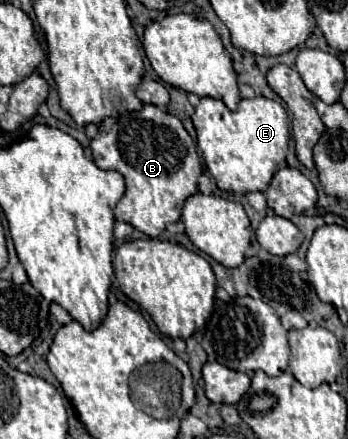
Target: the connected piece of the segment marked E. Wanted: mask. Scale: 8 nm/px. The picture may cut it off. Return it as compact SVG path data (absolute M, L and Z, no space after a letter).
M255 96L249 100L241 100L239 108L235 112L231 112L221 100L201 98L201 102L193 114L193 126L197 130L197 146L203 154L205 166L207 166L209 174L215 178L219 190L239 192L239 194L247 194L253 190L265 192L273 174L285 164L287 146L289 146L289 120L287 120L285 108L275 100Z

